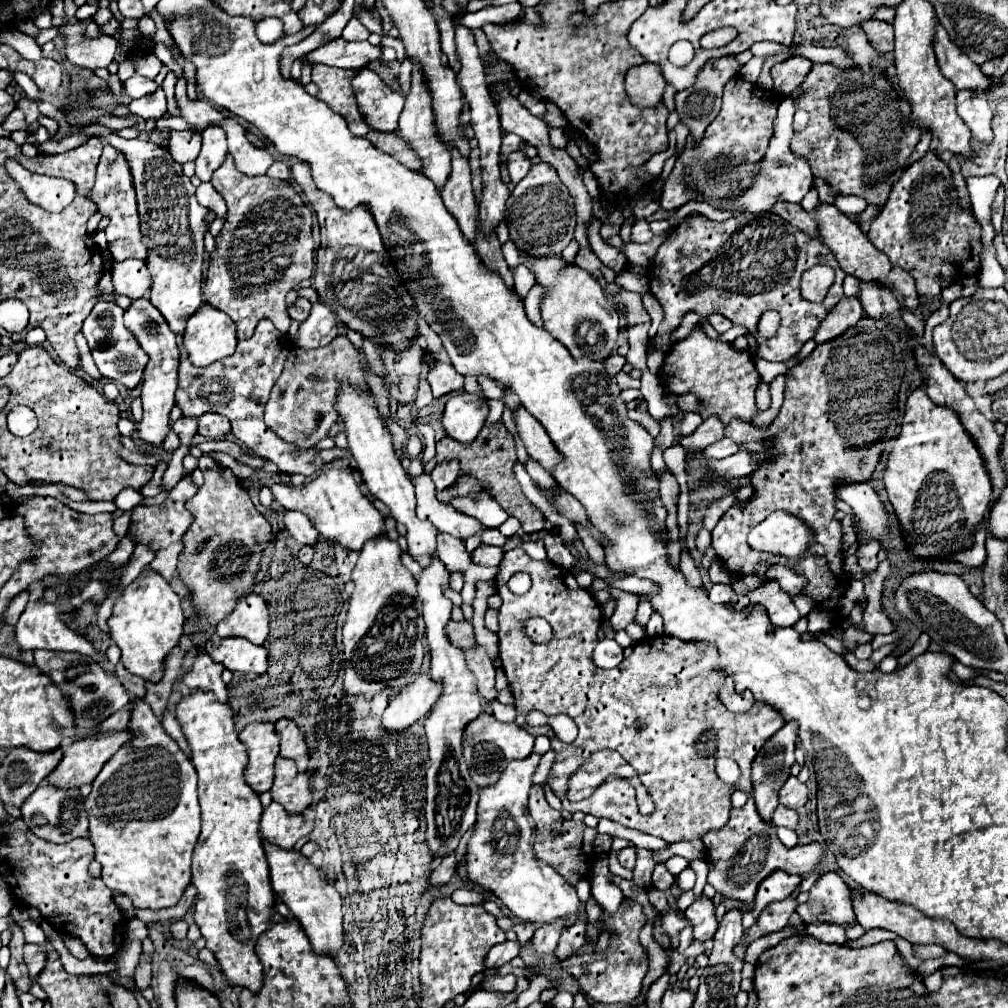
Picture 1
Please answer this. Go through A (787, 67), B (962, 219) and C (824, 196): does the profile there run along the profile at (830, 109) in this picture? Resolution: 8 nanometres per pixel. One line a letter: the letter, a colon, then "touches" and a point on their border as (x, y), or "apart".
A: touches (806, 73)
B: touches (892, 187)
C: touches (827, 184)

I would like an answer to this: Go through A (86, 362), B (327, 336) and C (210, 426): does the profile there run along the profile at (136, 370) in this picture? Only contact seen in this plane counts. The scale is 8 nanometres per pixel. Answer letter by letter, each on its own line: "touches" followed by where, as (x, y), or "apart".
A: touches (91, 354)
B: apart
C: apart

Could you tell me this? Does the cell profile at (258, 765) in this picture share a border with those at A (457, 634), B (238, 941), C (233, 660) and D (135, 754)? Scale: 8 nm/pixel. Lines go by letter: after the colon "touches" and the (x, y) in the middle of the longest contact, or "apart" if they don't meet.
A: apart
B: touches (245, 766)
C: apart
D: apart

